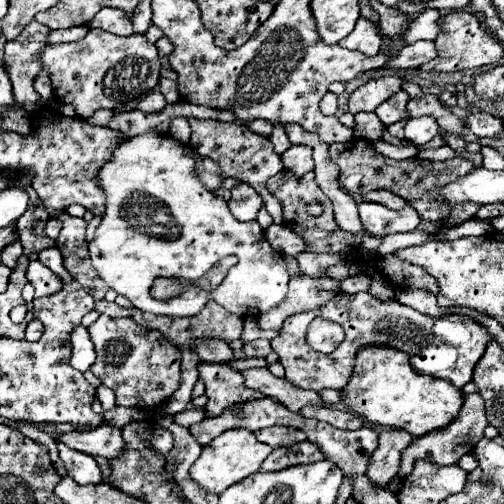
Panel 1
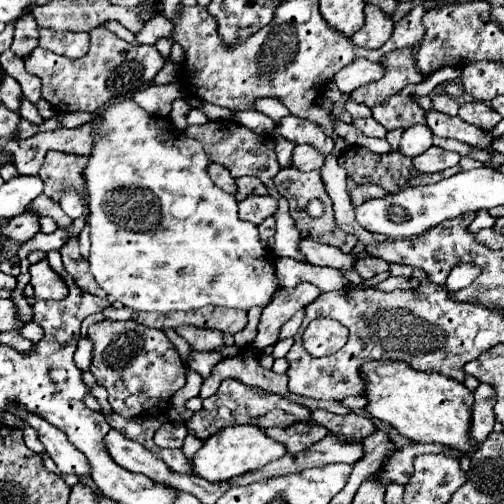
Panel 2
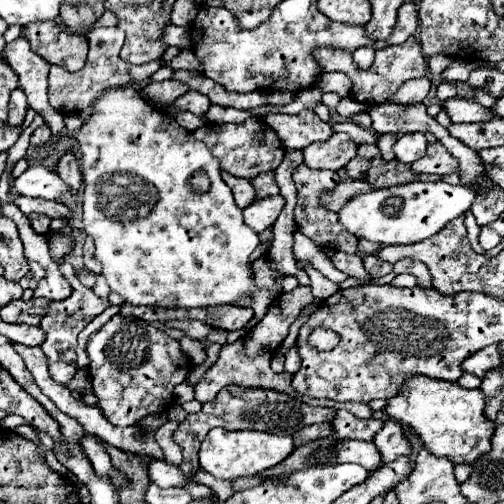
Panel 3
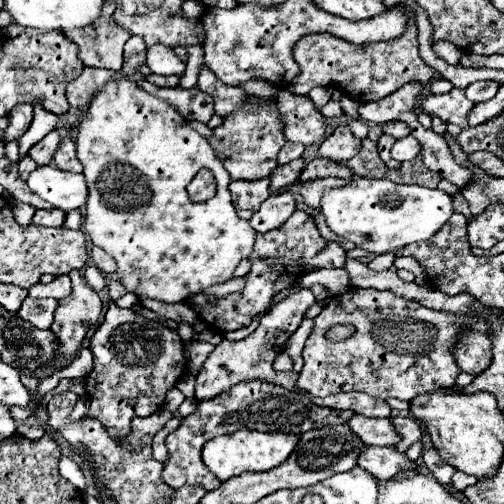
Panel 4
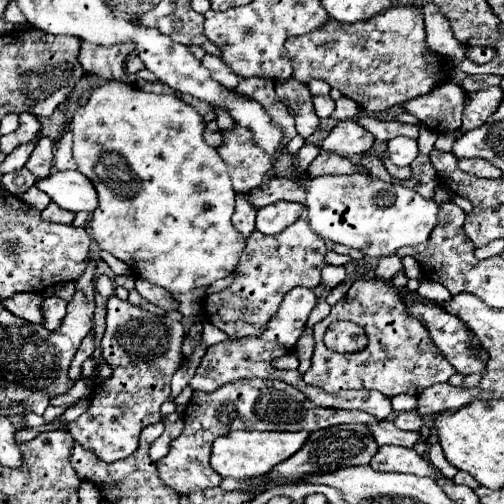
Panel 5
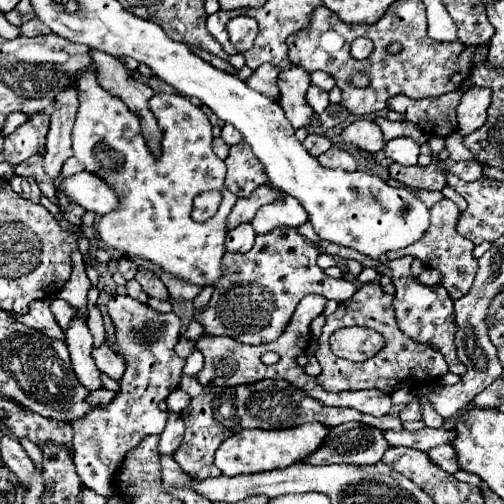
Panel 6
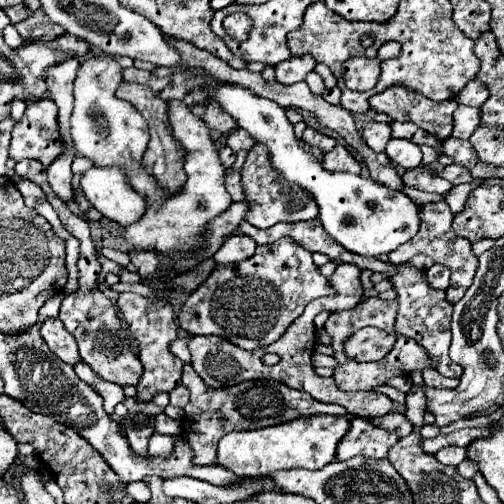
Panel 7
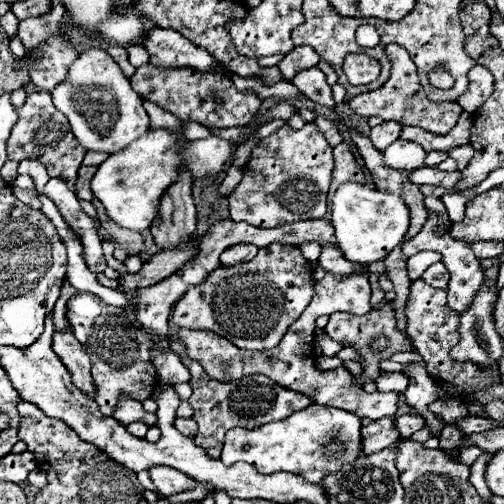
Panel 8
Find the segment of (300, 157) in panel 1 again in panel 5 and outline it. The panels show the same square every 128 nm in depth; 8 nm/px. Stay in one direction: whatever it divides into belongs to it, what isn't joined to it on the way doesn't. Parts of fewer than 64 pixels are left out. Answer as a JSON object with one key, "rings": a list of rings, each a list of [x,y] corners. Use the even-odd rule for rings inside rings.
{"rings":[[[354,120],[338,122],[328,138],[322,142],[322,150],[338,154],[338,156],[354,156],[370,150],[374,138],[366,130],[362,130]]]}

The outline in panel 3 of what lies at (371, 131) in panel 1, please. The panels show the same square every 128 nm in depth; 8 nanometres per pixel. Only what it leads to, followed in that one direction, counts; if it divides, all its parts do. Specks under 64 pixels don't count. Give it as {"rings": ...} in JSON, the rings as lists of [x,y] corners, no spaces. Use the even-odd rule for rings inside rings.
{"rings":[[[342,98],[340,104],[338,104],[338,108],[336,108],[336,112],[340,116],[344,116],[344,118],[352,118],[352,116],[356,116],[360,112],[366,112],[366,110],[368,110],[368,106],[360,104],[360,102],[352,100],[352,98]]]}

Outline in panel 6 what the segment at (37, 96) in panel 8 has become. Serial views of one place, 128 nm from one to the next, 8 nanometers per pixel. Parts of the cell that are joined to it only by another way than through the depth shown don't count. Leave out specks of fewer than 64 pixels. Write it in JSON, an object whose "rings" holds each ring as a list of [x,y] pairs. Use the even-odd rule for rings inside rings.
{"rings":[[[34,114],[20,128],[16,128],[10,136],[4,138],[2,154],[6,156],[8,162],[20,164],[44,150],[46,134],[48,134],[48,116]]]}

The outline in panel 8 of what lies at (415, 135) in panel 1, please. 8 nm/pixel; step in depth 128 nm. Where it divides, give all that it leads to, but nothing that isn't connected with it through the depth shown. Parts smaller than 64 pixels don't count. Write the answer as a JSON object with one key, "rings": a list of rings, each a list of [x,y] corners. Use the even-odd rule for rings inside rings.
{"rings":[[[400,138],[384,150],[384,164],[402,172],[412,172],[424,166],[424,158],[426,158],[426,152],[422,146]]]}

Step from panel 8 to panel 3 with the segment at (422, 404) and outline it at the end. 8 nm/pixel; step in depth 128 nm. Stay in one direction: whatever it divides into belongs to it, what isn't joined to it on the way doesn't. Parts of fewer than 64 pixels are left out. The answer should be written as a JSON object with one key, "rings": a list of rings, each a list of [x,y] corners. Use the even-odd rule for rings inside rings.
{"rings":[[[388,420],[384,424],[384,428],[374,436],[372,442],[376,444],[376,448],[382,456],[380,466],[396,460],[396,456],[400,456],[400,454],[410,454],[410,444],[402,434],[400,424],[394,422],[394,420]]]}

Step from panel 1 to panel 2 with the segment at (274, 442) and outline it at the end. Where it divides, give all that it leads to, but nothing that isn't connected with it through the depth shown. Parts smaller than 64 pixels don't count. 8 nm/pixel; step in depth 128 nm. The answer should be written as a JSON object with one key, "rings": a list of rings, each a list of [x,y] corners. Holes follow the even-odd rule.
{"rings":[[[292,424],[288,428],[266,428],[264,432],[270,440],[284,444],[290,454],[296,454],[322,440],[328,434],[328,428],[322,428],[318,424],[314,424],[312,428],[308,424]]]}

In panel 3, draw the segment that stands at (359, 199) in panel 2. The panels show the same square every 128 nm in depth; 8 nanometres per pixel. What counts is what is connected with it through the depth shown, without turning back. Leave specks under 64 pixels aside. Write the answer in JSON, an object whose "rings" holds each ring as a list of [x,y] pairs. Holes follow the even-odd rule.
{"rings":[[[342,180],[330,194],[322,196],[322,204],[326,208],[332,208],[334,212],[338,212],[348,200],[352,200],[352,196],[358,196],[358,194],[364,194],[364,192],[370,192],[370,190],[372,190],[372,186],[368,182]]]}

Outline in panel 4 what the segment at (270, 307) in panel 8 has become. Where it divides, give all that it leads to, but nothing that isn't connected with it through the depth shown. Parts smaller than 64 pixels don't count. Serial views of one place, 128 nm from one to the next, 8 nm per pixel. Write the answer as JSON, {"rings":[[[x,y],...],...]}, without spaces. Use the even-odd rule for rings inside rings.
{"rings":[[[296,210],[280,228],[270,230],[266,234],[256,234],[256,244],[250,254],[252,260],[252,270],[248,272],[246,288],[242,292],[230,294],[226,298],[214,298],[206,294],[198,294],[192,300],[188,300],[188,306],[194,308],[198,314],[198,320],[202,320],[208,328],[216,328],[222,334],[230,330],[238,330],[250,324],[250,320],[266,310],[272,302],[272,296],[288,286],[292,286],[300,274],[302,274],[302,264],[308,266],[318,266],[318,268],[342,268],[344,266],[346,252],[338,242],[328,242],[320,236],[316,224],[312,218]]]}

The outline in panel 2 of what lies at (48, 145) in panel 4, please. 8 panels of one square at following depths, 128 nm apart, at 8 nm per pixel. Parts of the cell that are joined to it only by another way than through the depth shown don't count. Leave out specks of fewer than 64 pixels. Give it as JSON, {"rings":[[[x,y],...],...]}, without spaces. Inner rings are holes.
{"rings":[[[20,98],[20,102],[22,102],[22,106],[20,106],[20,116],[22,118],[26,118],[26,120],[30,120],[32,124],[40,124],[42,122],[42,116],[38,114],[38,108],[36,108],[36,104],[32,104],[28,98]]]}

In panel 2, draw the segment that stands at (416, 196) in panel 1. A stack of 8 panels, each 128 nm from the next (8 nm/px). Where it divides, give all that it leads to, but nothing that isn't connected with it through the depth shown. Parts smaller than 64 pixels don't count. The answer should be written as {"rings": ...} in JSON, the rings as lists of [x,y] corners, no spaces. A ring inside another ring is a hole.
{"rings":[[[348,146],[340,158],[338,158],[340,166],[348,170],[348,178],[356,184],[376,184],[376,186],[382,186],[384,190],[388,192],[398,192],[402,188],[408,188],[408,186],[424,186],[424,184],[436,184],[438,180],[442,178],[448,178],[456,172],[460,172],[460,166],[454,166],[454,168],[448,168],[448,170],[442,170],[442,172],[436,172],[436,174],[424,174],[424,172],[416,172],[414,164],[412,164],[412,158],[404,156],[402,152],[390,152],[390,154],[372,154],[368,148],[362,148],[362,146]]]}

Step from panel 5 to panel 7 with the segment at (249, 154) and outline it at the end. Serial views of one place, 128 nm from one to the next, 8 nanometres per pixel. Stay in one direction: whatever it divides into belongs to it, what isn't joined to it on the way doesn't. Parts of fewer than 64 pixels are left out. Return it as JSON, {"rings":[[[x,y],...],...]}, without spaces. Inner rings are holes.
{"rings":[[[248,150],[236,152],[236,162],[234,162],[234,166],[226,170],[226,190],[230,192],[232,200],[244,200],[240,170],[242,170],[242,166],[244,166],[244,162],[246,162],[246,156],[248,156]]]}

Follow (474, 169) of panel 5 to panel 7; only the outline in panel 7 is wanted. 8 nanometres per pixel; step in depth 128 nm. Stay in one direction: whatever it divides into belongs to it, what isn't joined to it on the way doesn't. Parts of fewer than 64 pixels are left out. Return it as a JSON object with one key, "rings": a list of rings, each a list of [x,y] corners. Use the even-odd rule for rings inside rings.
{"rings":[[[450,164],[450,166],[446,166],[446,168],[440,172],[440,176],[442,176],[442,178],[446,178],[446,180],[450,180],[452,184],[472,182],[470,172],[468,172],[464,166],[460,166],[460,164]]]}

